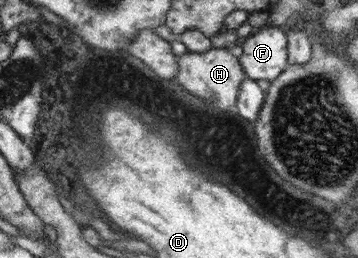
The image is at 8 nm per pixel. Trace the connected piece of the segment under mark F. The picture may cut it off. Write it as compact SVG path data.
M266 24L239 40L242 53L238 57L248 79L267 84L286 67L286 38L278 25Z

